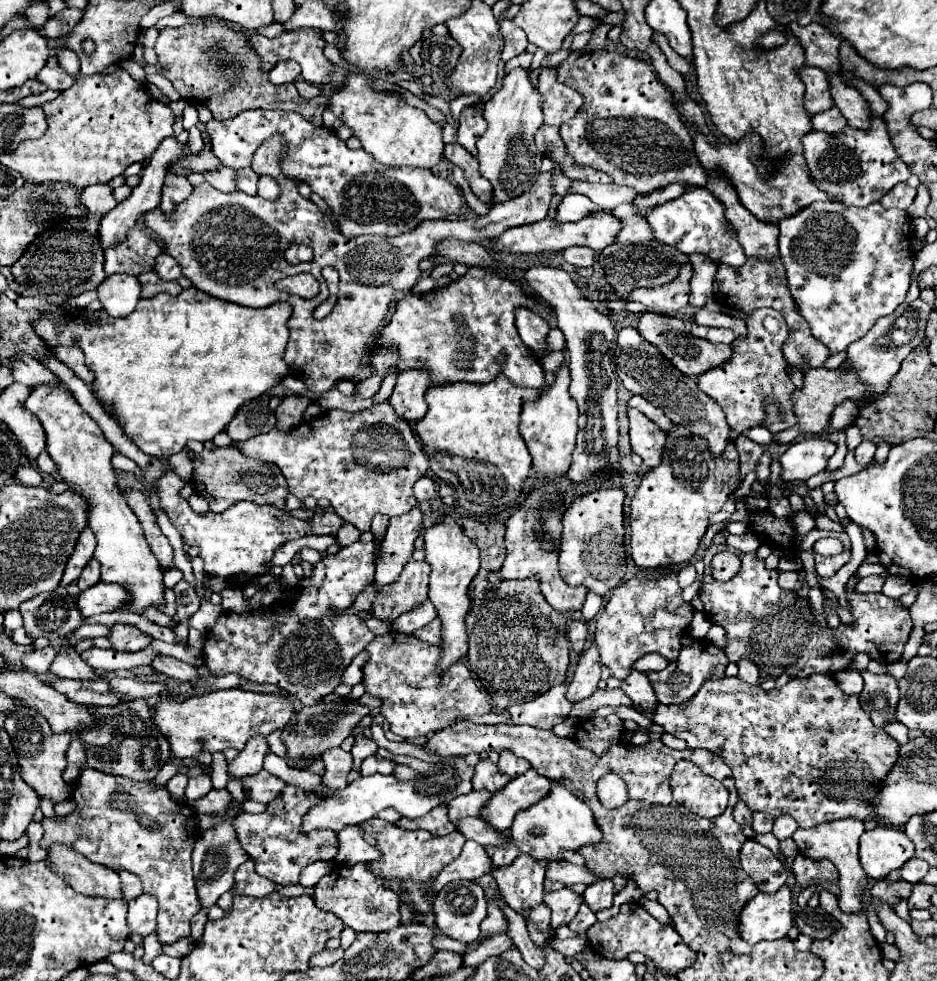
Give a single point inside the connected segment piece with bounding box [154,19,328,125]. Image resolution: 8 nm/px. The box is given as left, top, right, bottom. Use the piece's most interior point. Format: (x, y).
(209, 63)

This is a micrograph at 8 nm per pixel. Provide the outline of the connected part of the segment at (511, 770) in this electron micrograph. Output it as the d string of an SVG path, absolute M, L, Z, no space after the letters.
M500 753L500 759L498 759L498 767L500 771L508 773L510 777L518 777L522 775L524 771L532 769L532 765L520 757L516 757L514 753Z

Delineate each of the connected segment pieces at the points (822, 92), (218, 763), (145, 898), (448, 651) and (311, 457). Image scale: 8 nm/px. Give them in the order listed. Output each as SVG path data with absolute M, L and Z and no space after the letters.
M802 67L798 71L802 83L806 85L806 95L804 95L804 109L810 115L816 115L820 111L826 111L832 107L832 97L828 91L828 75L826 71L818 67Z
M214 753L212 755L212 783L214 783L214 789L224 789L230 781L230 775L228 775L228 761L224 757L224 753Z
M142 893L136 899L128 901L128 925L132 933L148 935L156 929L156 913L158 913L158 901L156 897Z
M444 515L444 521L432 525L424 533L424 551L426 561L430 563L430 591L428 599L434 603L438 617L442 619L442 659L440 659L440 671L446 671L452 663L462 659L468 651L468 637L464 627L464 617L470 609L468 599L468 585L472 577L478 573L478 549L474 541L464 533L464 529L458 525L456 517Z
M388 401L358 413L342 409L324 411L288 433L272 429L250 441L234 443L234 447L248 457L276 463L294 497L328 499L336 515L356 525L360 531L370 529L370 521L376 513L390 517L408 513L416 505L412 485L428 473L428 455L420 439L408 421L396 417Z

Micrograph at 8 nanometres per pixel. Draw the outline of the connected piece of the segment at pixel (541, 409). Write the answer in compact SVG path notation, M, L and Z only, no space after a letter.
M564 361L554 373L554 381L540 391L540 397L536 401L526 401L522 407L520 435L526 441L526 447L530 449L534 471L544 477L564 475L572 463L572 451L578 433L578 405L576 401L572 401L568 385L570 385L570 371L568 363Z

